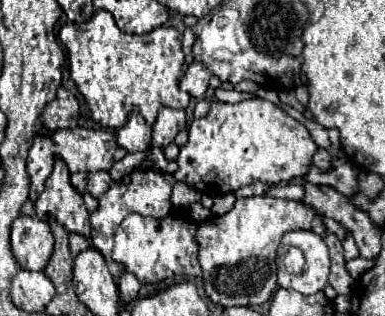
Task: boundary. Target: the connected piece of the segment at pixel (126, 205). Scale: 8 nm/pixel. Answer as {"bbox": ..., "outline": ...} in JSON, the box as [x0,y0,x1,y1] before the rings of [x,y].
{"bbox":[90,169,176,283],"outline":[[[140,169],[140,171],[134,171],[132,175],[126,175],[120,181],[114,181],[110,185],[110,189],[102,197],[98,197],[98,209],[90,215],[90,225],[92,225],[92,231],[94,231],[94,235],[90,239],[90,245],[104,255],[104,259],[108,263],[108,269],[110,269],[110,273],[112,273],[112,277],[114,277],[116,283],[122,277],[124,267],[122,267],[122,263],[114,263],[112,261],[114,231],[118,229],[118,225],[122,223],[122,219],[128,213],[140,213],[144,217],[164,219],[172,211],[170,195],[172,195],[172,187],[174,185],[176,185],[176,179],[170,173],[152,171],[152,169]]]}

